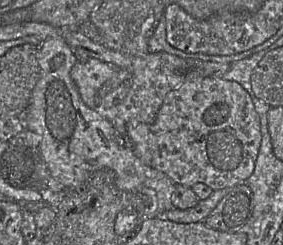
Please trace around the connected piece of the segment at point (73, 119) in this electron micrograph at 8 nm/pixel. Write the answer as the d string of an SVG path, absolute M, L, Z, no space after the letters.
M62 37L49 38L43 41L39 48L39 77L32 90L29 104L21 118L24 127L35 132L40 137L40 143L37 148L40 159L46 164L51 178L63 185L66 190L82 185L97 170L111 169L115 173L115 185L117 188L141 195L145 203L146 218L163 216L167 211L174 208L172 196L175 190L175 183L163 172L142 163L135 156L131 143L127 143L119 135L113 123L83 102L70 76L70 71L76 61L74 50Z

